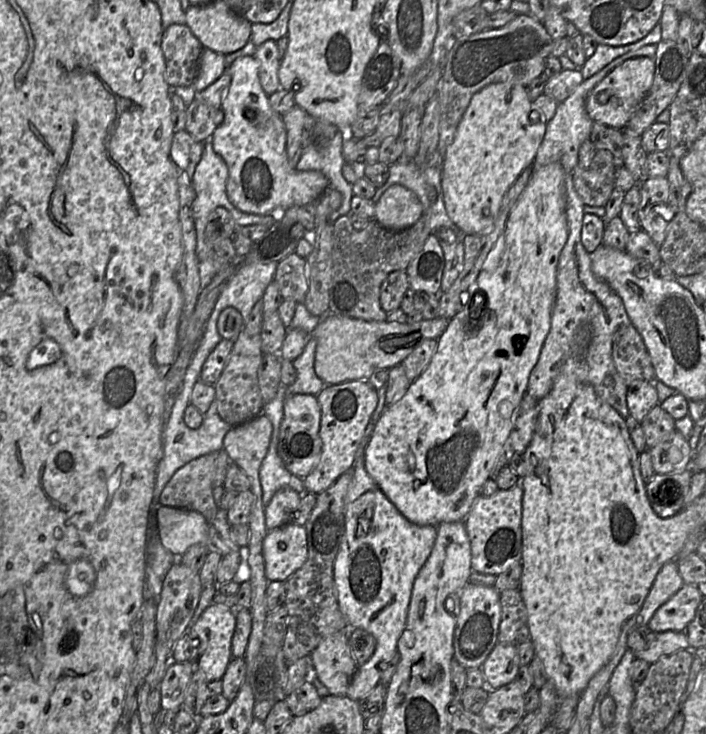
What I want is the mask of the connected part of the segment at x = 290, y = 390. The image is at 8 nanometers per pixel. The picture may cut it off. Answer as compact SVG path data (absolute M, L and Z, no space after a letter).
M311 336L303 353L292 361L297 371L297 378L292 385L286 387L287 394L310 394L317 396L322 389L329 386L315 373L316 345L315 338Z

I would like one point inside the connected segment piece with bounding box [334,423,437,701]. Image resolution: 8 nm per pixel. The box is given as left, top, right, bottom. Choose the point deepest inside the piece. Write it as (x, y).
(381, 553)

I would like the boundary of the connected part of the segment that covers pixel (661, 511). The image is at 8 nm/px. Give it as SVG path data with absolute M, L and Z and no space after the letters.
M689 470L668 474L654 474L645 484L650 505L660 518L670 518L685 507L685 497L690 489Z

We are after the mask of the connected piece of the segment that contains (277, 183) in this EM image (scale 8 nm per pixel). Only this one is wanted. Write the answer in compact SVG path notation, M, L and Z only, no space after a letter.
M254 56L240 57L228 70L232 79L221 107L224 119L210 139L214 151L228 167L226 191L230 202L242 212L252 214L314 204L328 187L328 179L317 170L299 171L290 167L283 116L272 108L269 95L262 88L259 61Z

